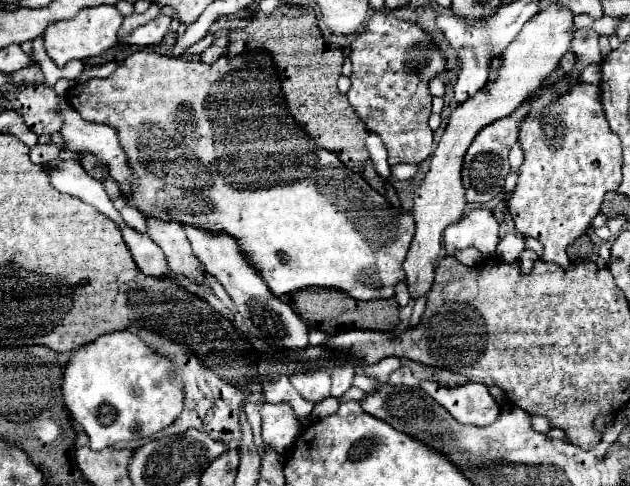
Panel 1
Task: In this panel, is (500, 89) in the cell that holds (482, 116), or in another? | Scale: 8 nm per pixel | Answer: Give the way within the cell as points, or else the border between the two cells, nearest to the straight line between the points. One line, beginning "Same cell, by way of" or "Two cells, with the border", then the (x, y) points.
Same cell, by way of (496, 104)

